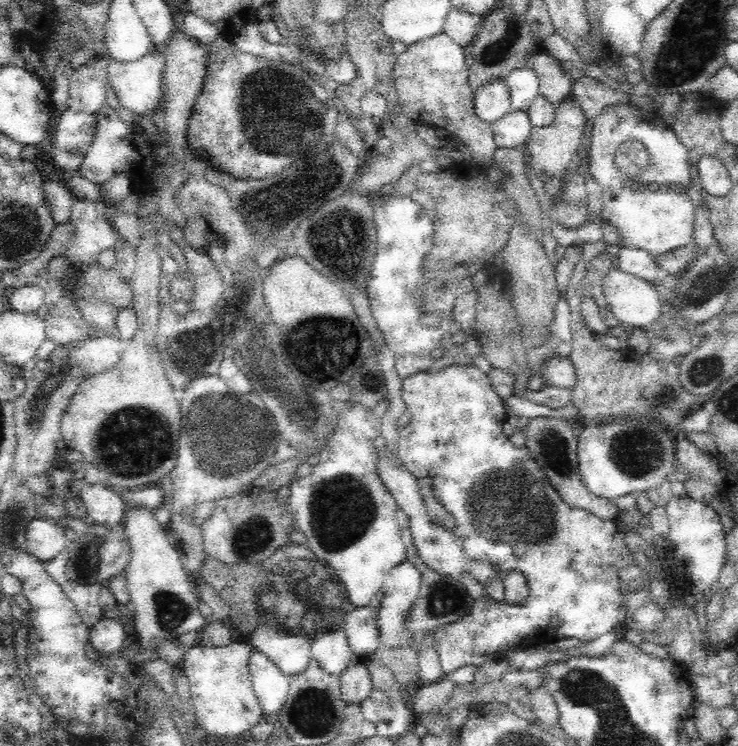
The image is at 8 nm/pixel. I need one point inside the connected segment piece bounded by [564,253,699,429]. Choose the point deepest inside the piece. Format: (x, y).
(610, 383)

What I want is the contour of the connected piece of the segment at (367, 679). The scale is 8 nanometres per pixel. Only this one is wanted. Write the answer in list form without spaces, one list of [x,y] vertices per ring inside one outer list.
[[[354,657],[339,676],[341,698],[350,704],[360,704],[375,690],[366,664]]]

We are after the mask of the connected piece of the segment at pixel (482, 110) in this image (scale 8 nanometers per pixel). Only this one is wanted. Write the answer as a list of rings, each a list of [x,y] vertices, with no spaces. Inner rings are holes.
[[[490,80],[475,90],[474,108],[478,118],[490,124],[512,112],[510,91],[505,81]]]

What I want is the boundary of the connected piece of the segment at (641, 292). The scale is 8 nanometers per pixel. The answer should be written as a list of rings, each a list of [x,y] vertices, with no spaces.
[[[616,267],[603,277],[602,292],[614,320],[628,330],[652,324],[660,316],[656,287]]]

